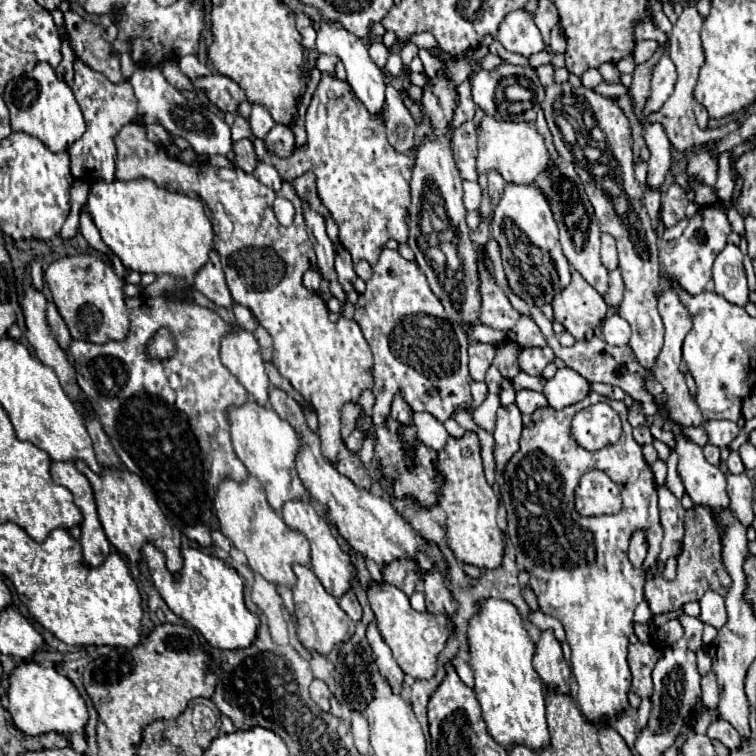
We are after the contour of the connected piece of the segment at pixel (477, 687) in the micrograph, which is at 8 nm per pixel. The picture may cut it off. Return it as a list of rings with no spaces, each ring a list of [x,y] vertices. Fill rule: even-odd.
[[[480,599],[480,611],[468,621],[470,667],[474,671],[474,693],[482,707],[488,733],[504,749],[516,743],[540,749],[548,745],[548,725],[544,707],[544,683],[532,667],[532,639],[522,625],[522,617],[510,601]]]

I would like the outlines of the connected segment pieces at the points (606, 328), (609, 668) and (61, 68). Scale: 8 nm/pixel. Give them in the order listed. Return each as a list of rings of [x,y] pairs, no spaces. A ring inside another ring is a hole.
[[[610,315],[602,323],[602,337],[608,345],[626,345],[630,341],[630,325],[620,315]]]
[[[590,391],[586,399],[580,403],[574,403],[562,411],[556,411],[552,407],[538,407],[530,417],[532,417],[532,427],[522,429],[522,439],[520,439],[520,449],[518,453],[512,455],[512,459],[506,463],[504,473],[502,473],[502,483],[500,483],[500,493],[502,493],[502,505],[508,511],[508,529],[506,535],[516,547],[516,565],[518,571],[526,571],[530,575],[528,587],[532,593],[538,597],[540,611],[546,615],[552,615],[562,621],[566,629],[566,641],[572,649],[572,675],[576,677],[578,683],[578,705],[588,715],[588,719],[612,719],[616,713],[628,707],[628,693],[630,693],[630,669],[626,661],[626,651],[628,651],[628,637],[634,633],[632,627],[632,617],[636,605],[644,599],[644,573],[652,563],[656,561],[656,555],[660,553],[660,541],[662,541],[662,525],[658,517],[658,495],[656,495],[656,483],[652,477],[652,471],[648,463],[642,457],[640,445],[632,437],[632,427],[626,419],[628,409],[624,401],[614,401],[606,399],[604,395]],[[606,401],[622,419],[622,437],[614,445],[606,445],[598,451],[586,451],[582,449],[572,433],[570,433],[570,423],[572,417],[592,405]],[[590,469],[600,469],[604,471],[622,491],[624,507],[616,515],[602,515],[602,517],[590,517],[588,521],[576,521],[576,511],[574,511],[574,489],[576,481]],[[636,531],[646,533],[648,541],[648,555],[644,561],[642,569],[632,567],[628,561],[628,545],[630,537]]]
[[[64,47],[64,59],[62,59],[62,63],[58,65],[56,73],[58,73],[62,79],[66,79],[66,83],[72,83],[72,75],[74,75],[74,69],[72,69],[72,59],[74,59],[72,51],[70,51],[68,47]]]

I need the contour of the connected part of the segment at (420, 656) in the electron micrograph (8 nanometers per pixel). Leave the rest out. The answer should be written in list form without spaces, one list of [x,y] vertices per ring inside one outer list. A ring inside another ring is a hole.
[[[372,581],[368,585],[368,601],[378,621],[378,631],[384,639],[384,643],[392,649],[396,663],[400,669],[414,679],[430,679],[436,673],[436,659],[438,653],[444,649],[446,639],[450,635],[448,631],[448,617],[446,615],[434,615],[434,613],[418,613],[410,607],[410,601],[406,593],[394,585],[388,583],[376,583]]]

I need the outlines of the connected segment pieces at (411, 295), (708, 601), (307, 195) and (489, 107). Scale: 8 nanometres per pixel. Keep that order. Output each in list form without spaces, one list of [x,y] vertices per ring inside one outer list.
[[[384,249],[376,267],[372,267],[372,277],[366,281],[366,291],[358,297],[354,321],[360,325],[364,339],[368,341],[374,353],[374,407],[372,407],[372,423],[370,431],[364,439],[364,447],[360,451],[362,463],[374,471],[374,445],[376,445],[376,429],[384,425],[390,415],[390,405],[396,393],[400,393],[412,411],[428,411],[438,421],[446,421],[454,415],[456,407],[464,407],[470,411],[470,375],[468,375],[468,337],[458,323],[452,323],[436,295],[432,293],[426,275],[420,271],[416,261],[404,259],[398,251]]]
[[[708,591],[704,593],[704,597],[700,599],[700,621],[708,623],[716,629],[720,629],[726,623],[726,607],[724,607],[724,597],[718,595],[716,591]]]
[[[304,173],[302,177],[298,177],[298,179],[292,181],[292,189],[296,191],[296,195],[302,201],[306,201],[310,205],[312,211],[316,211],[322,217],[328,217],[328,209],[322,205],[320,197],[316,195],[316,183],[314,183],[314,179],[316,179],[314,173]]]
[[[498,65],[496,69],[492,71],[478,71],[474,75],[474,79],[470,81],[472,83],[472,97],[474,97],[474,103],[486,113],[486,115],[492,115],[494,119],[500,117],[498,109],[496,109],[496,101],[494,101],[494,89],[498,85],[498,81],[502,77],[510,77],[510,75],[526,75],[526,69],[524,67],[514,67],[514,65]]]

